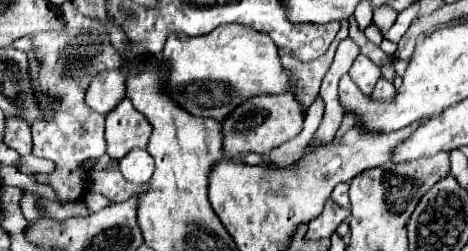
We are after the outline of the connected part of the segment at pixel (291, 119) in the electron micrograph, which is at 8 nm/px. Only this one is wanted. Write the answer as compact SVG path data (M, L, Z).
M291 93L253 97L249 101L241 103L229 115L229 119L223 123L225 153L239 155L239 153L247 153L247 151L255 151L255 153L267 155L271 149L275 149L281 143L299 135L303 129L303 119L305 119L305 107L299 105L299 101Z

